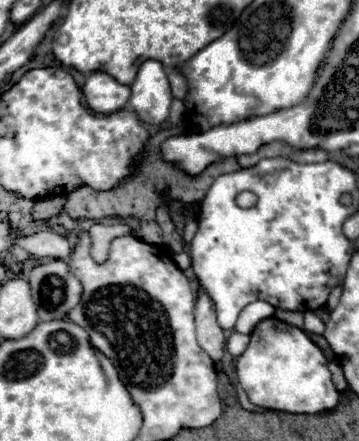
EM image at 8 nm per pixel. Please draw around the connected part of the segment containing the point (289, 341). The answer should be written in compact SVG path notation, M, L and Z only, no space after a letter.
M278 318L262 320L254 328L250 346L238 358L236 370L242 388L256 406L292 414L314 414L332 410L340 398L336 386L330 380L328 360L324 358L322 350L300 328Z

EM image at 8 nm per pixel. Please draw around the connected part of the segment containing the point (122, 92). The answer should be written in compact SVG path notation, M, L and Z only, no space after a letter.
M96 70L86 76L86 82L82 86L82 94L86 98L86 104L94 112L110 114L110 112L120 110L128 102L130 88L124 84L118 84L106 72Z

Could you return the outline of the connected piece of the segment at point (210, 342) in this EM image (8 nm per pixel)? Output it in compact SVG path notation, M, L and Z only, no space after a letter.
M202 290L198 292L198 302L196 302L196 334L198 334L198 344L206 350L206 354L214 362L220 362L226 348L226 336L216 320L212 300Z

